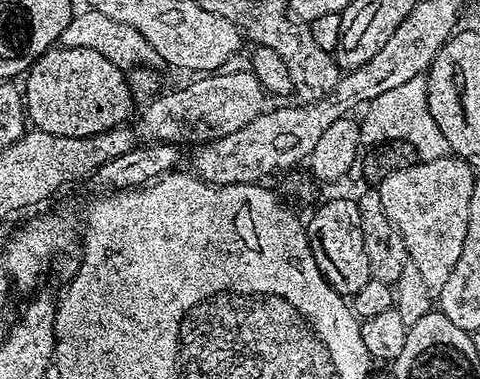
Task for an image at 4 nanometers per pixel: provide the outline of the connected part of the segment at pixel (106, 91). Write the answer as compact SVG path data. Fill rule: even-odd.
M52 47L25 74L25 104L30 124L66 137L96 137L128 120L133 88L126 72L95 50Z

